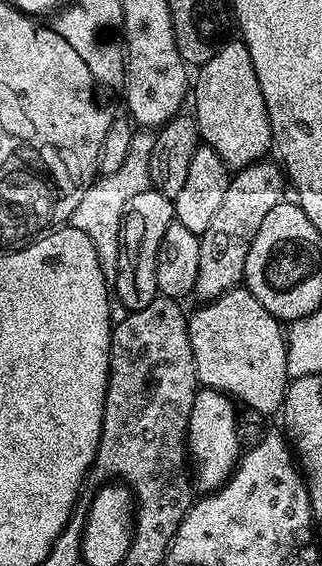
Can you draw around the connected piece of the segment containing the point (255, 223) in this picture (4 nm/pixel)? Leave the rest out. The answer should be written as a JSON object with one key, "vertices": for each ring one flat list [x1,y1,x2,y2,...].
{"vertices":[[264,158,238,169,232,175,231,184,225,190,225,199,217,214,209,221,209,230,199,237,201,266,197,266,197,282,194,295,208,302,226,294,243,279,245,258,249,258,249,246,257,238,257,230,265,214,284,199,285,173,274,159]]}

